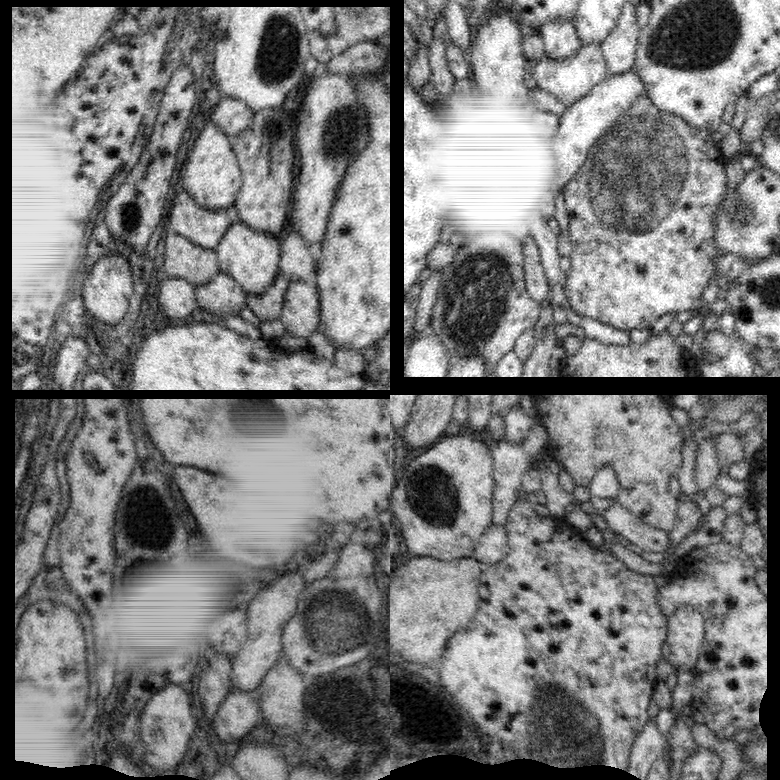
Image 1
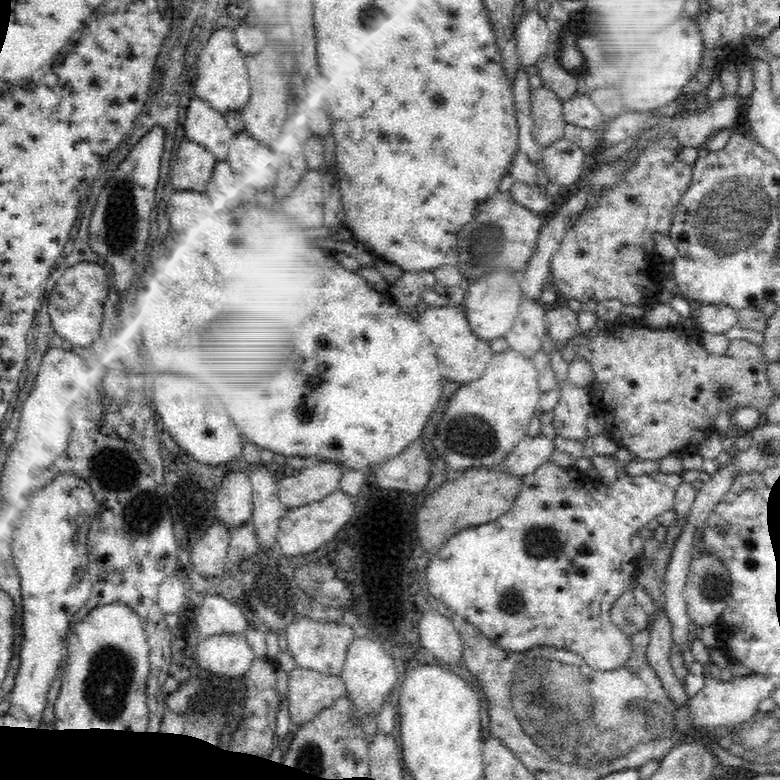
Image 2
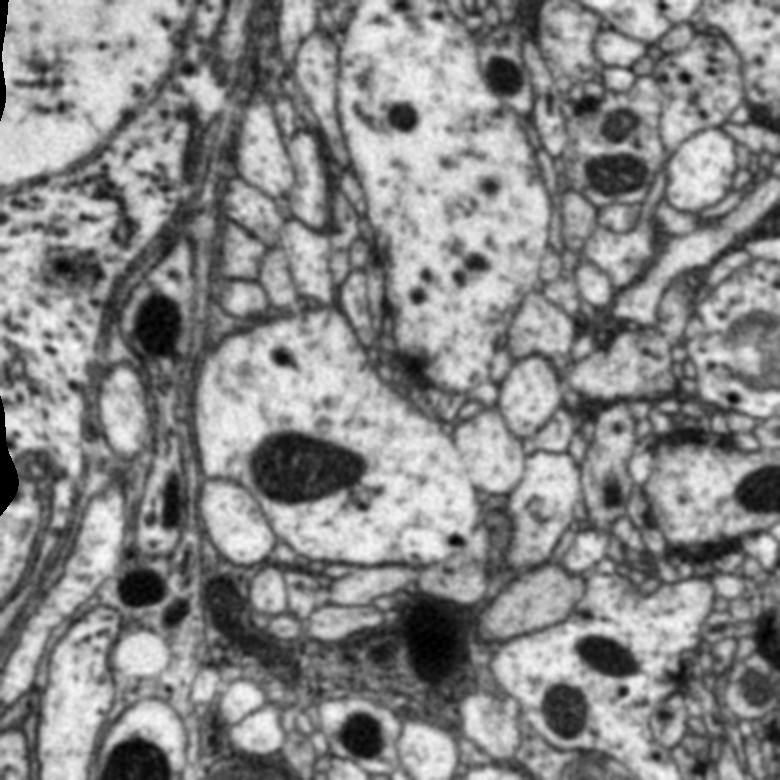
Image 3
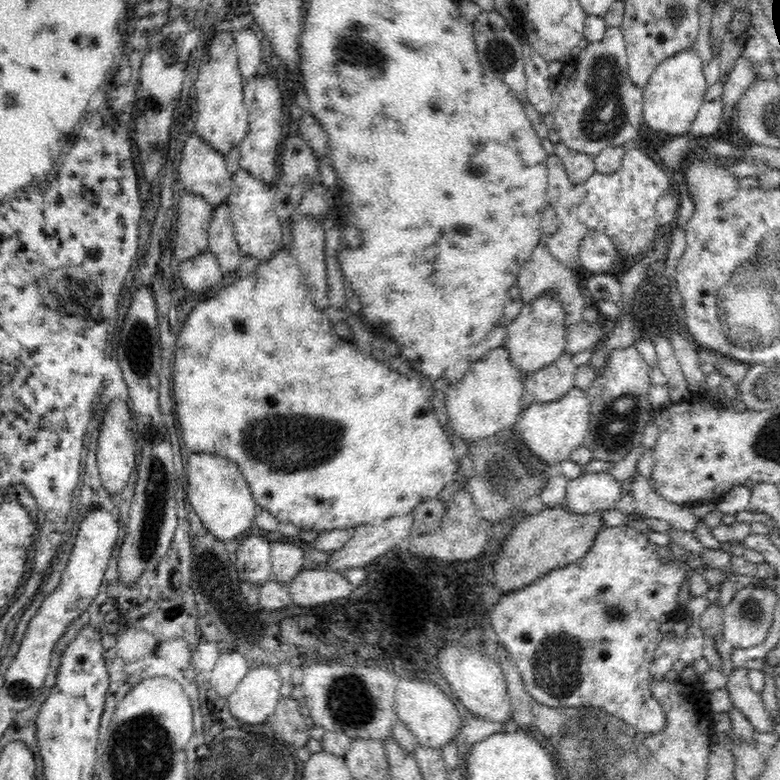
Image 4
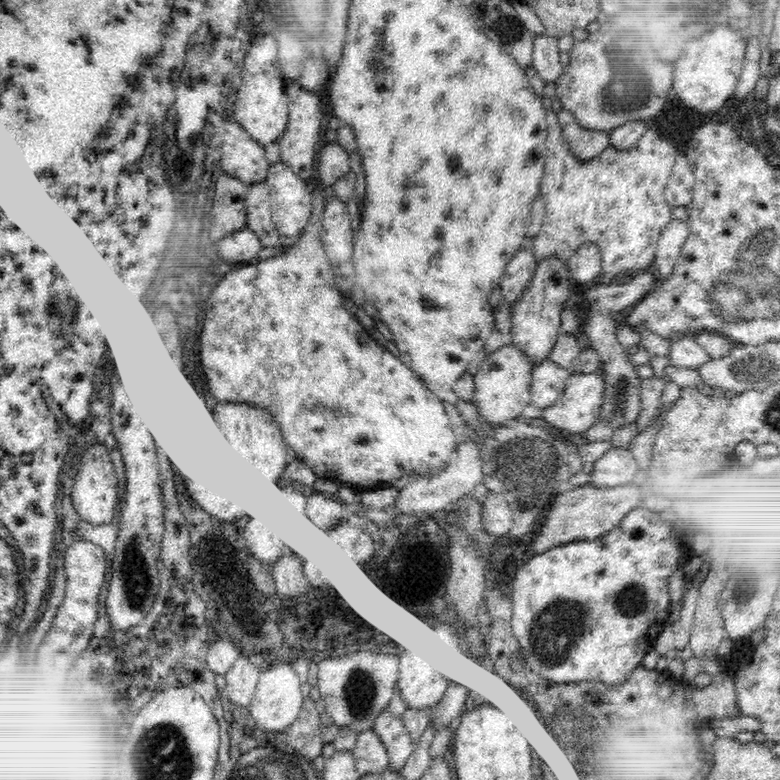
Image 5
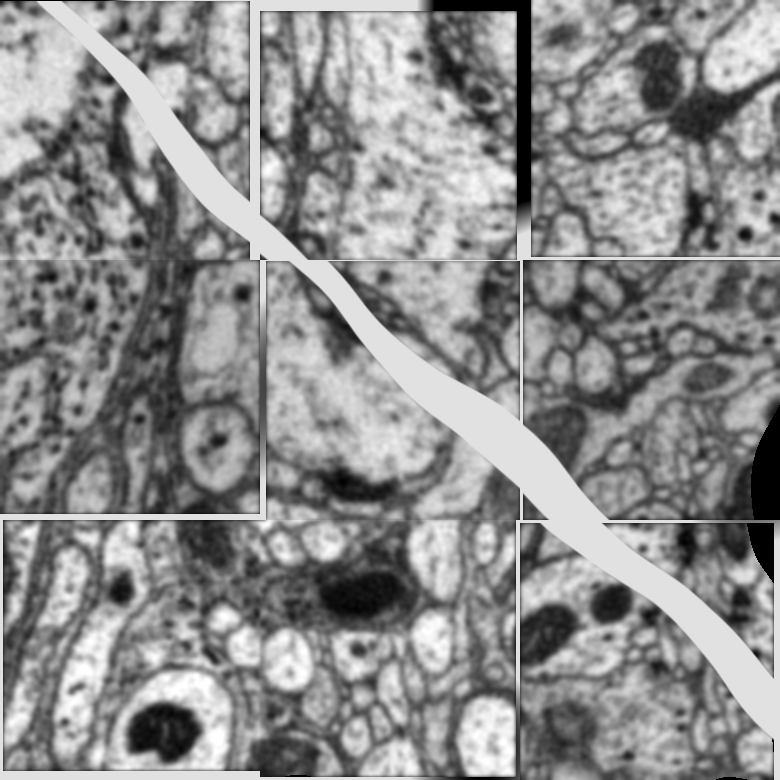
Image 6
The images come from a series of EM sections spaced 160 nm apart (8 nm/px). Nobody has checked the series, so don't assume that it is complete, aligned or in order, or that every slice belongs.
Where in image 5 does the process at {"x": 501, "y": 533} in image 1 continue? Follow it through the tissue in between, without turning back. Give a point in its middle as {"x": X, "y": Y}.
{"x": 616, "y": 467}

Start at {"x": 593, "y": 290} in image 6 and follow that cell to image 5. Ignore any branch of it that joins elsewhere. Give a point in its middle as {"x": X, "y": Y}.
{"x": 621, "y": 408}

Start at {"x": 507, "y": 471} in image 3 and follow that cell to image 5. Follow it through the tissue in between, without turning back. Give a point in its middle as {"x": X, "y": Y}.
{"x": 501, "y": 384}

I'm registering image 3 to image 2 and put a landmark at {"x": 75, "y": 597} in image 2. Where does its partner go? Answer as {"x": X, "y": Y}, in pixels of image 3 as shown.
{"x": 101, "y": 710}

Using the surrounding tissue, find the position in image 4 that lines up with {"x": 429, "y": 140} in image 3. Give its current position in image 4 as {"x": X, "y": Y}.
{"x": 414, "y": 108}

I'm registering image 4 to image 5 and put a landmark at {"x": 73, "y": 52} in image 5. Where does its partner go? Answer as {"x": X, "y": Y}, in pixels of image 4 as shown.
{"x": 33, "y": 82}

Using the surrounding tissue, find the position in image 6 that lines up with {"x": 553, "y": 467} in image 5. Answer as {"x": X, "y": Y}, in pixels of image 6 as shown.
{"x": 567, "y": 456}

